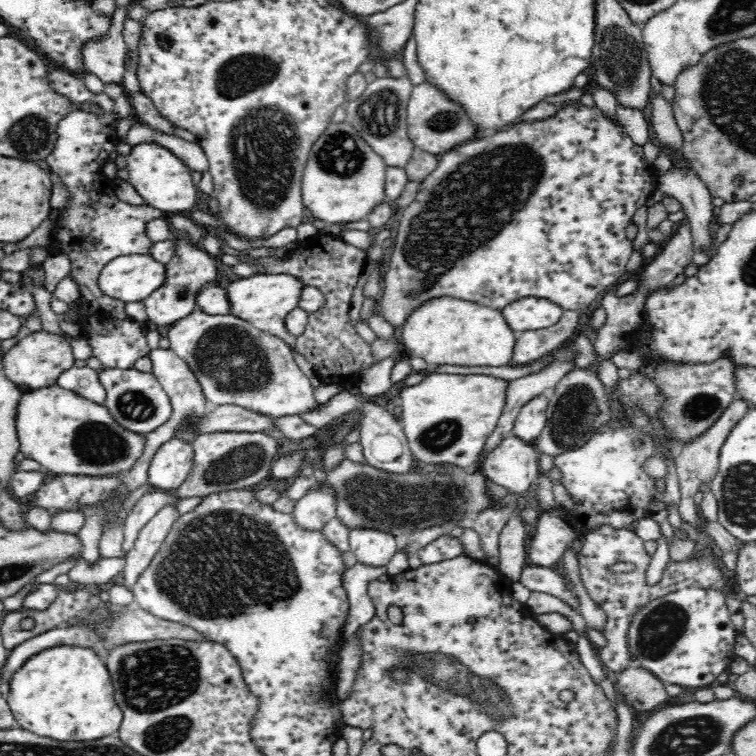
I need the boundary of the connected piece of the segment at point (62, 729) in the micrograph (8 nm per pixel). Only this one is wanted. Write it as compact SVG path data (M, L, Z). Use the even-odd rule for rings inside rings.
M56 645L37 652L14 672L6 700L20 727L64 742L110 736L122 722L104 652L92 647Z

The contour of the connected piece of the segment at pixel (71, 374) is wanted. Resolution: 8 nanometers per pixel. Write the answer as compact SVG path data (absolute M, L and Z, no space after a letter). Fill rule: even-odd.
M72 366L70 370L62 372L57 384L96 404L105 402L106 391L98 380L97 371L88 366L84 368Z

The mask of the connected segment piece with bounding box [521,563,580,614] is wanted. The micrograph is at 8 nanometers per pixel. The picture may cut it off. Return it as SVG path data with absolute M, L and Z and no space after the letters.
M527 564L522 572L521 582L531 591L545 592L555 596L572 612L580 614L580 598L573 589L568 588L566 574L550 567Z

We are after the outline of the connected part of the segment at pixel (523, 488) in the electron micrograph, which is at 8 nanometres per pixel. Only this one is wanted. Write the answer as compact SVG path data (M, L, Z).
M512 436L479 463L488 483L502 486L510 494L526 494L540 475L540 452L534 445Z

